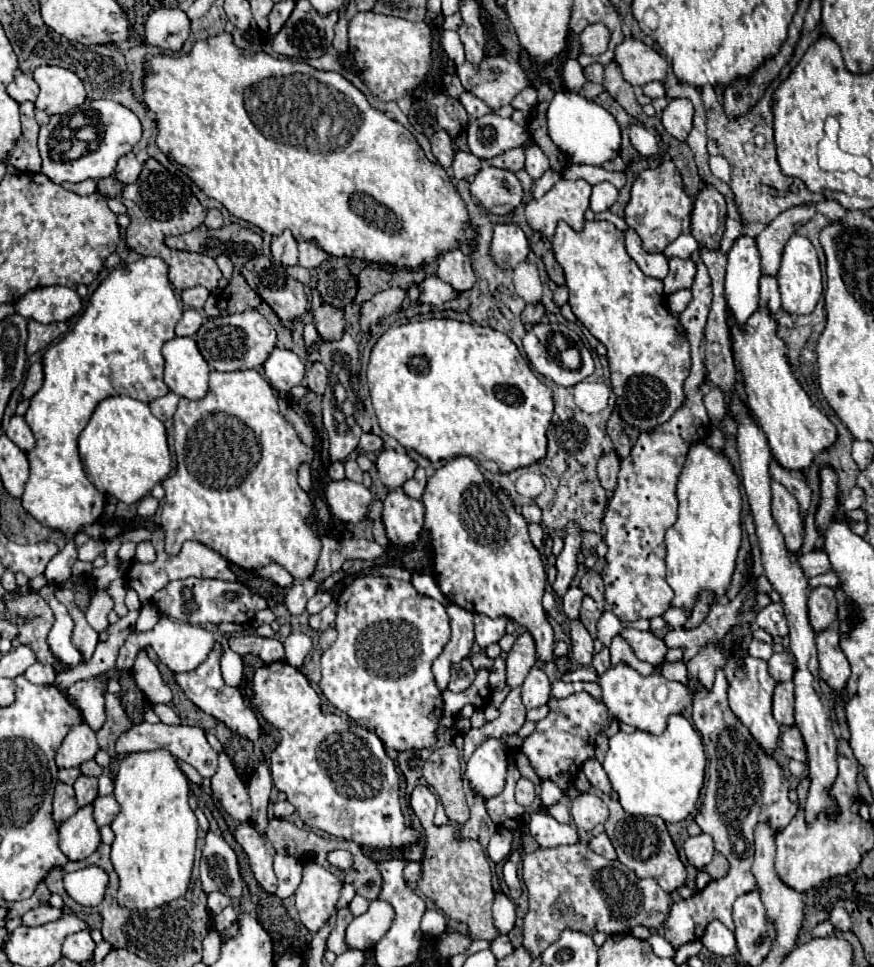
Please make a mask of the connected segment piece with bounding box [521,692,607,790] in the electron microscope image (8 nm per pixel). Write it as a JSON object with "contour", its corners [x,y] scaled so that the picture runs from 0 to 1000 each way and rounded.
{"contour":[[[658,716],[646,724],[629,722],[626,729],[628,740],[614,747],[612,757],[601,763],[596,776],[605,784],[617,805],[630,805],[642,817],[649,817],[658,798],[681,778],[681,761],[695,749],[695,732],[678,724],[672,716]]]}

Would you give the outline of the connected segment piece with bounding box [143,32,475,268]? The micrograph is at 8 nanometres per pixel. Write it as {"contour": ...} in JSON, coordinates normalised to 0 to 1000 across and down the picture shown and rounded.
{"contour":[[[260,33],[239,37],[235,41],[225,41],[221,46],[219,54],[207,56],[207,58],[180,56],[177,72],[175,72],[175,66],[168,62],[164,64],[164,72],[166,72],[164,105],[177,118],[180,151],[184,153],[184,157],[193,165],[216,174],[221,178],[221,188],[239,205],[253,209],[267,223],[299,236],[301,240],[319,244],[324,238],[333,238],[341,250],[360,248],[363,254],[367,254],[379,265],[406,265],[413,269],[441,271],[441,273],[450,273],[457,277],[484,275],[484,273],[498,269],[502,263],[525,256],[527,252],[537,252],[541,248],[543,240],[537,234],[532,209],[518,194],[511,178],[486,163],[482,151],[477,149],[477,145],[473,143],[473,139],[468,134],[463,134],[457,126],[445,122],[441,116],[429,114],[422,108],[422,103],[418,101],[418,97],[411,91],[406,91],[399,83],[395,83],[390,77],[367,74],[351,66],[342,66],[342,64],[325,58],[311,59],[301,53],[292,57],[281,56],[267,46],[267,37]]]}

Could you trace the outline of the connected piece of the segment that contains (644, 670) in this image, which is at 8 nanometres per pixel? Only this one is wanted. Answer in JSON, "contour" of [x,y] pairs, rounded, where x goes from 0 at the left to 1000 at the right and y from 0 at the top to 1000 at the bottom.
{"contour":[[[706,656],[706,658],[701,660],[697,672],[699,672],[699,687],[701,687],[701,689],[704,689],[706,685],[715,685],[715,687],[724,689],[724,691],[727,691],[731,697],[736,697],[736,699],[740,699],[740,697],[745,697],[745,695],[749,693],[745,687],[733,685],[733,683],[727,678],[724,670],[720,668],[720,664],[717,664],[711,656]]]}

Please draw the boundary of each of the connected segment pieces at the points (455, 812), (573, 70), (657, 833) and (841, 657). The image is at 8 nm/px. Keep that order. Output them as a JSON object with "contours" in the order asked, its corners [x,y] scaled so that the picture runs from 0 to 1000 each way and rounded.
{"contours":[[[[507,771],[500,774],[491,786],[484,792],[484,802],[491,813],[498,815],[498,819],[505,825],[505,831],[518,850],[534,850],[537,848],[537,836],[530,819],[527,790],[525,790],[525,778],[521,771]]],[[[649,62],[644,66],[642,79],[644,79],[644,85],[646,85],[649,93],[653,93],[653,95],[662,95],[665,89],[672,85],[669,79],[667,79],[667,70],[662,68],[660,62]]],[[[695,825],[695,834],[699,838],[697,848],[692,850],[692,860],[706,879],[706,889],[713,891],[720,900],[729,904],[729,908],[747,908],[761,922],[770,922],[786,914],[786,900],[777,889],[772,873],[763,860],[763,854],[752,844],[722,844],[711,838],[706,827]]],[[[953,649],[939,651],[932,658],[937,674],[937,699],[953,714],[962,714],[971,703],[971,685],[960,668],[960,662],[960,654]]]]}

